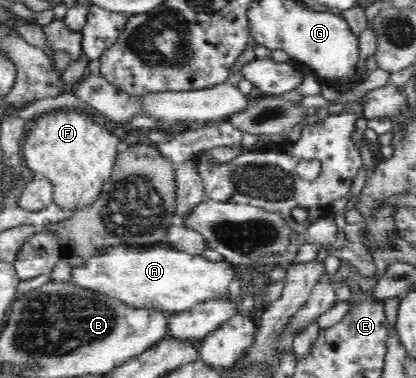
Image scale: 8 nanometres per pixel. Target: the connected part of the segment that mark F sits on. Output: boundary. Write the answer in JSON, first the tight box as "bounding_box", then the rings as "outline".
{"bounding_box":[23,109,119,210],"outline":[[[57,109],[33,120],[23,142],[23,158],[36,176],[49,178],[53,184],[53,201],[77,210],[91,204],[100,195],[103,184],[110,178],[117,156],[119,136],[89,118],[87,113]]]}

